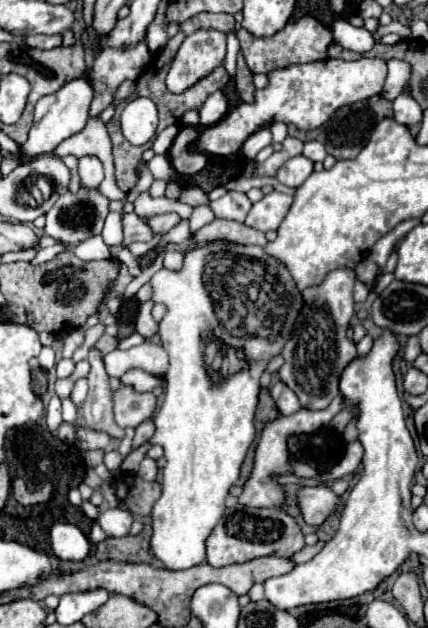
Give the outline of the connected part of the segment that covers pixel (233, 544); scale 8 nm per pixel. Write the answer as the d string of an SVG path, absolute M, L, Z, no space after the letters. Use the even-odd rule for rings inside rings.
M236 505L236 507L226 509L220 523L214 527L210 537L206 539L206 561L212 567L226 567L226 565L236 565L236 563L246 563L246 561L256 559L256 557L266 557L266 555L290 557L296 551L302 551L304 547L306 547L304 545L304 533L300 531L298 523L286 511L282 511L282 509L252 509L252 511L246 511L246 507Z

